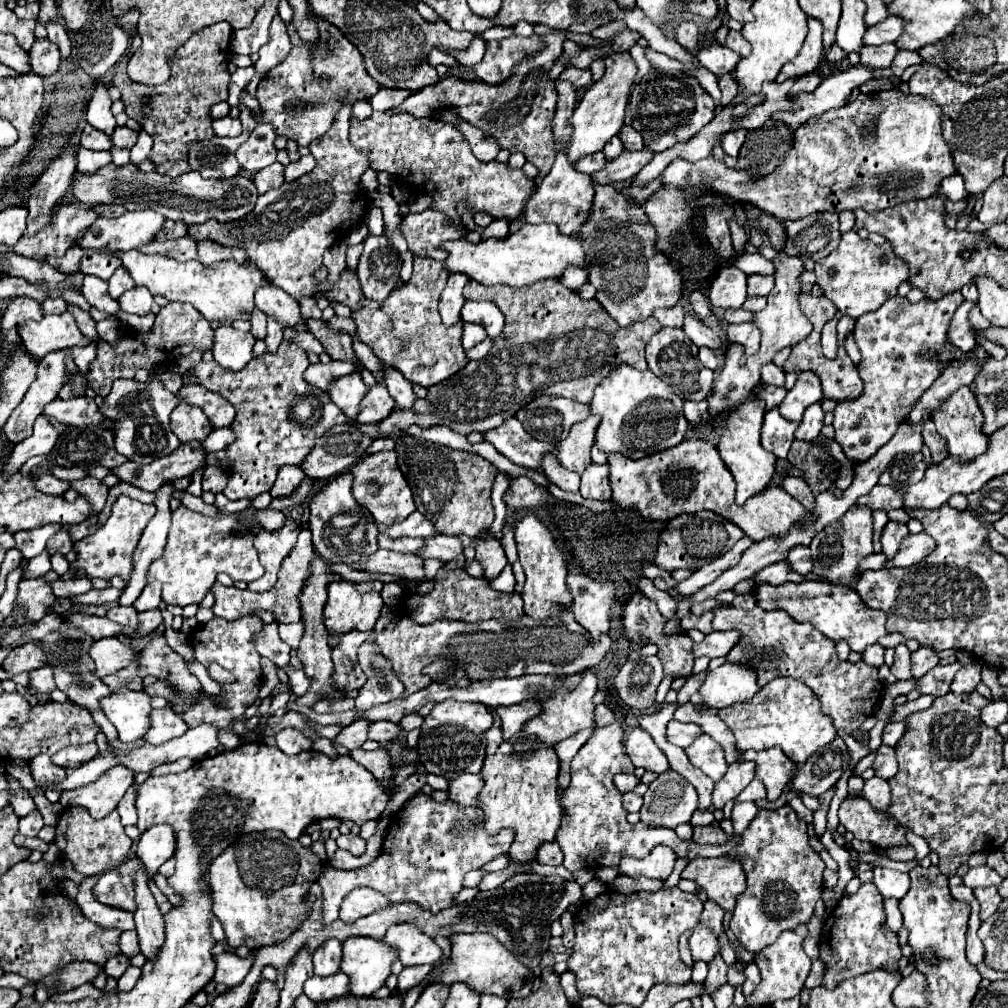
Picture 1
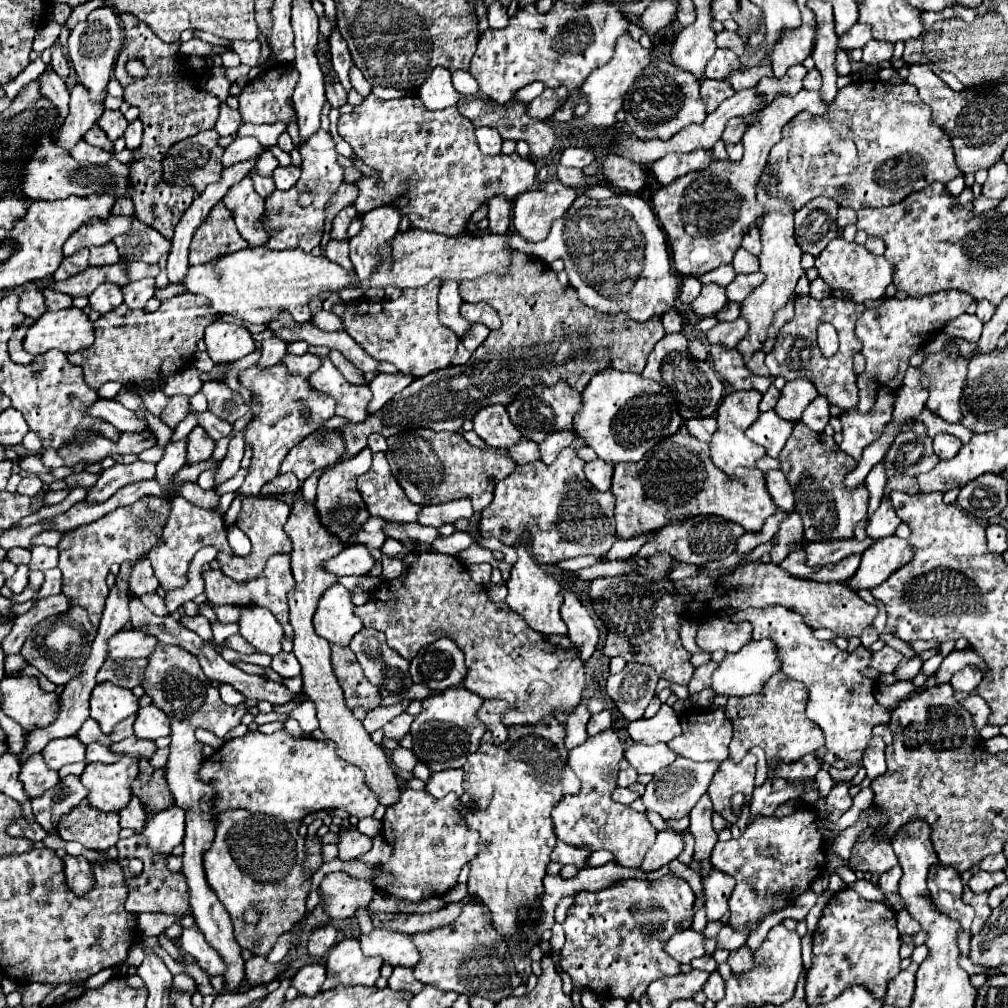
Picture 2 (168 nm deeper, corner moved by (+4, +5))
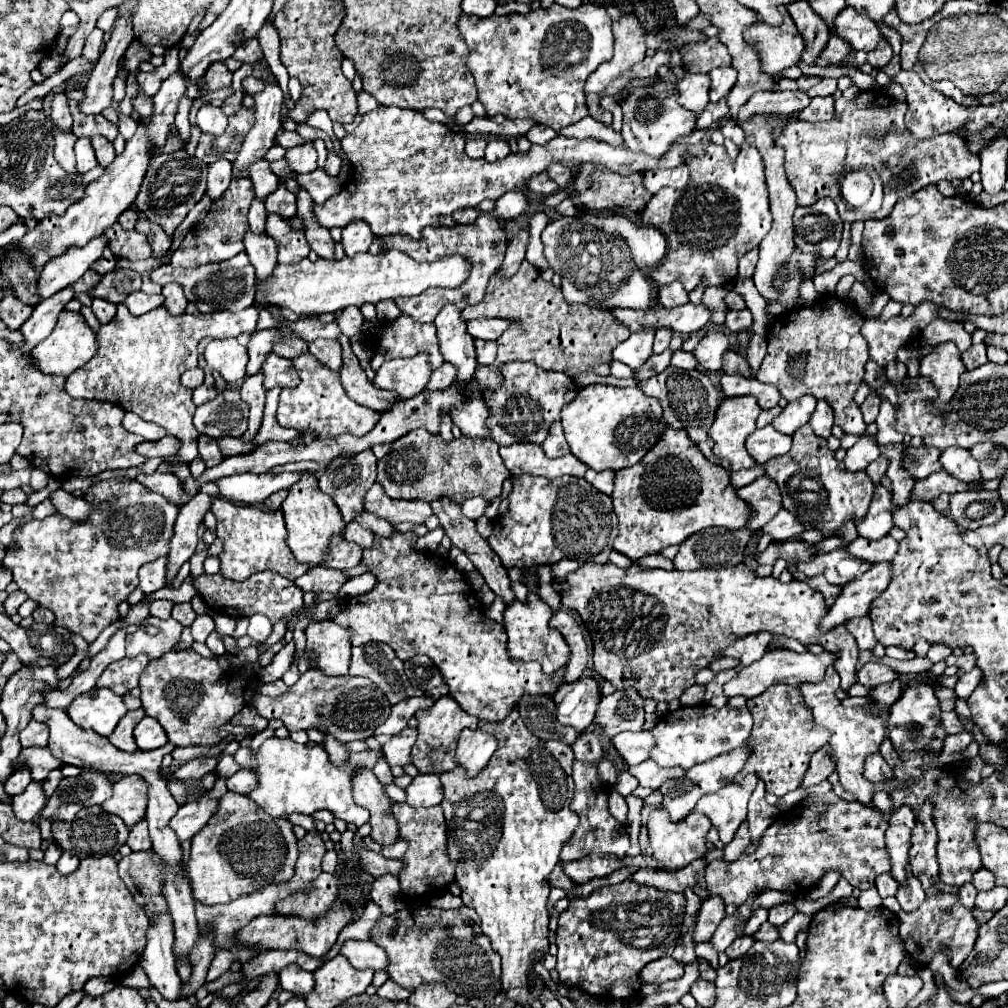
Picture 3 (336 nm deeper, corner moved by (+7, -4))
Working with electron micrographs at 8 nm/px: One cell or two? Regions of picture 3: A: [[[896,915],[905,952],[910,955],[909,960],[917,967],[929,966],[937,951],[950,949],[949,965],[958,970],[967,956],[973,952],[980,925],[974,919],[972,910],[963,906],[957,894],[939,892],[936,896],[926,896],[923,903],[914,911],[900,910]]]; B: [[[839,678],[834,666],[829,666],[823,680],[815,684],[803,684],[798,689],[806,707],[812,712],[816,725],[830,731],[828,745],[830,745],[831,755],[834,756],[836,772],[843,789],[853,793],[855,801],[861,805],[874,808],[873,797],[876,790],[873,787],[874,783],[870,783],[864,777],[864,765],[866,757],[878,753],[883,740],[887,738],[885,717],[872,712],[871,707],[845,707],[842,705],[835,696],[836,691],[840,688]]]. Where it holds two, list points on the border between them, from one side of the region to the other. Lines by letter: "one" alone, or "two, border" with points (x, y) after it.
A: one
B: one

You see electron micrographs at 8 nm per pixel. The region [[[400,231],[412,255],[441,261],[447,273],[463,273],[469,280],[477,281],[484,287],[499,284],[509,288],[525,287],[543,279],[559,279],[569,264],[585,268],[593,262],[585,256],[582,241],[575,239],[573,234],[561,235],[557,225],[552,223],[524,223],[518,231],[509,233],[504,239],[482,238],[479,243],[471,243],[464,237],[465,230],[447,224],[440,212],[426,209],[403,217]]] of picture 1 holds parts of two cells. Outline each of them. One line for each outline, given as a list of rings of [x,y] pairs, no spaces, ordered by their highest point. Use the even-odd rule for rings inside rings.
[[[426,209],[421,213],[410,212],[402,218],[400,231],[412,255],[430,257],[441,262],[448,255],[441,248],[442,244],[466,234],[465,230],[455,229],[447,224],[445,216],[432,209]]]
[[[524,223],[504,239],[482,238],[479,243],[471,243],[466,237],[461,237],[444,242],[441,248],[448,253],[443,261],[447,273],[463,273],[484,287],[499,284],[509,288],[525,287],[543,279],[559,279],[569,264],[585,268],[593,262],[585,256],[582,241],[575,239],[573,234],[561,235],[557,225],[552,223]]]

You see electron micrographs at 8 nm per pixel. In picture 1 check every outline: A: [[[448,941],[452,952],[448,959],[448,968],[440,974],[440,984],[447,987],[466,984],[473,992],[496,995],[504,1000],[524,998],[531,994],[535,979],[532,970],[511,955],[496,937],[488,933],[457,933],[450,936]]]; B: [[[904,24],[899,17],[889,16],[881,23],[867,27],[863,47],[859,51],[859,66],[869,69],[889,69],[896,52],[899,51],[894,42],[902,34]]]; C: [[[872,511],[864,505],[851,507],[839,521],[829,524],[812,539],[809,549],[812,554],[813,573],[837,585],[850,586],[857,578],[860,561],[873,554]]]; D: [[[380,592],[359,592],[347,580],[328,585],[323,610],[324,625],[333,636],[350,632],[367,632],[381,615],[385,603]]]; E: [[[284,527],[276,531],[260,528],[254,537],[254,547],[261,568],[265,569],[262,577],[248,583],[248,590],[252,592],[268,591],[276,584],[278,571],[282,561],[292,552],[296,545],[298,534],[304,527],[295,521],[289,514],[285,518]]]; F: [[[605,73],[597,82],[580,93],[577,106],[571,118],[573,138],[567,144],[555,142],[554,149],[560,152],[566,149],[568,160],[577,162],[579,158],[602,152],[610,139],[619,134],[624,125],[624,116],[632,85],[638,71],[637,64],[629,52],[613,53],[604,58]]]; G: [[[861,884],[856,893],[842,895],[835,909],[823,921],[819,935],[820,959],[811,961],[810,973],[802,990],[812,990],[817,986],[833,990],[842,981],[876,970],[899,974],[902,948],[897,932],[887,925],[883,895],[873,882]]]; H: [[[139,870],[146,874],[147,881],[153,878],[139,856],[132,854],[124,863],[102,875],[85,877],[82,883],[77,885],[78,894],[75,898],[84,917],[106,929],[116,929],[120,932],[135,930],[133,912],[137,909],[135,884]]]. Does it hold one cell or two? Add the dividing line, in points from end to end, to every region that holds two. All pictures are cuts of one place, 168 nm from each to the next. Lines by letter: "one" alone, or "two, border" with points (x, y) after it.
A: one
B: two, border (893, 43), (885, 42), (863, 46)
C: one
D: one
E: one
F: one
G: two, border (819, 959), (824, 969), (821, 985)
H: two, border (99, 876), (92, 888), (94, 895), (104, 904), (132, 912)

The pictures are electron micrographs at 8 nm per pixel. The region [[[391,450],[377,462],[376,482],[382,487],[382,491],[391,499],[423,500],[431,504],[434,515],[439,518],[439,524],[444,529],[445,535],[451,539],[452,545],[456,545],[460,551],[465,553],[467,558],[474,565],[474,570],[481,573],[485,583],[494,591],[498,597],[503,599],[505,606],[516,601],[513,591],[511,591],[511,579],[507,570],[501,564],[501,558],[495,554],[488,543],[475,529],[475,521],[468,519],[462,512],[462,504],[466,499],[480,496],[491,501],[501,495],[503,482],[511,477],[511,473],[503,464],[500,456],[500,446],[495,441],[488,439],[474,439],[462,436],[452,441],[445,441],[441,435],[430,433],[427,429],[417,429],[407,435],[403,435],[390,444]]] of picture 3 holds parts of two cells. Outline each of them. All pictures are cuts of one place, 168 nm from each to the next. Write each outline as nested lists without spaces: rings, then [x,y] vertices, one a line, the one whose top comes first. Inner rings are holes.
[[[420,428],[403,435],[390,444],[390,447],[391,450],[377,462],[376,482],[391,499],[423,500],[430,504],[434,500],[448,499],[456,504],[463,504],[466,499],[480,496],[491,501],[501,495],[503,482],[511,477],[500,456],[500,446],[491,438],[474,439],[462,436],[445,441],[439,433],[435,435],[427,429]]]
[[[448,499],[434,500],[431,504],[431,509],[434,515],[439,518],[439,524],[444,529],[445,535],[451,539],[452,545],[456,545],[460,551],[465,553],[467,558],[474,565],[474,570],[481,573],[485,583],[494,591],[498,597],[503,599],[505,606],[516,601],[513,591],[511,591],[511,579],[507,574],[507,570],[501,564],[501,558],[495,554],[488,543],[488,540],[483,539],[475,529],[475,521],[468,519],[462,512],[462,504],[456,504]]]

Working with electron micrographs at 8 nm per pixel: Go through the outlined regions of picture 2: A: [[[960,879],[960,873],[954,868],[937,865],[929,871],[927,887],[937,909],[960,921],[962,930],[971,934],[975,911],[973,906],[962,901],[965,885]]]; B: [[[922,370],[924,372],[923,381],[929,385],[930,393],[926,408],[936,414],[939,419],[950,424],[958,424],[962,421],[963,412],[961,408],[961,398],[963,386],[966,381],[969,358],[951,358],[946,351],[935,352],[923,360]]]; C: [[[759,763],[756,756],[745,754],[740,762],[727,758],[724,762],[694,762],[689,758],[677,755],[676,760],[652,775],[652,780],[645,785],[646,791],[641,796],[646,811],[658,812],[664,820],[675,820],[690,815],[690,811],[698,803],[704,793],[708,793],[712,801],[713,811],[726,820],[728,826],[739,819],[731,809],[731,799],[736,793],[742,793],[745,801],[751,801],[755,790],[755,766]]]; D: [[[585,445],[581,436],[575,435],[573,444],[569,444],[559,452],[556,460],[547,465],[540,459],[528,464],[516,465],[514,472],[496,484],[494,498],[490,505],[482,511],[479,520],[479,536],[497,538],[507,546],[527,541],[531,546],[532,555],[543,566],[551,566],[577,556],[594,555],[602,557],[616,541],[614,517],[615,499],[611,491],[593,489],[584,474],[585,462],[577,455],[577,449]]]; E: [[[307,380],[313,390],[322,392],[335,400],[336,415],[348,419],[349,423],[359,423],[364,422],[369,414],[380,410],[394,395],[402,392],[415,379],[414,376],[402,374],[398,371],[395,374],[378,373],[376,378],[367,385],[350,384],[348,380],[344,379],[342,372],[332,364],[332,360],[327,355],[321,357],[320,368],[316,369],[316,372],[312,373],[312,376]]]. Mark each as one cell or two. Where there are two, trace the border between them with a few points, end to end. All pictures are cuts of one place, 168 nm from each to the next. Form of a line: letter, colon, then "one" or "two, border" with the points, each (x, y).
A: one
B: one
C: two, border (720, 763), (706, 788), (707, 792)
D: one
E: two, border (366, 385), (371, 392), (371, 397), (366, 407), (369, 413)

